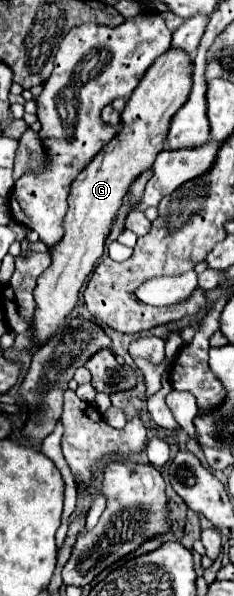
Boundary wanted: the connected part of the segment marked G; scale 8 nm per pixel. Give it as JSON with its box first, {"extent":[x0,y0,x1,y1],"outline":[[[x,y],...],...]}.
{"extent":[30,49,192,351],"outline":[[[170,49],[166,51],[166,55],[158,57],[158,61],[154,61],[154,65],[146,71],[146,75],[140,79],[138,87],[134,89],[134,93],[130,95],[124,111],[122,111],[122,127],[118,131],[118,135],[114,135],[114,139],[110,143],[106,143],[106,147],[82,169],[82,173],[72,181],[70,187],[70,195],[68,195],[68,211],[64,215],[62,221],[62,229],[64,229],[64,237],[54,245],[48,247],[48,253],[52,257],[50,267],[38,277],[38,285],[34,289],[34,301],[36,301],[36,309],[34,309],[34,317],[30,323],[30,351],[38,351],[38,347],[42,347],[56,331],[58,327],[64,325],[64,321],[70,317],[72,309],[78,303],[78,293],[82,283],[86,281],[88,273],[94,269],[96,261],[102,257],[104,251],[104,241],[110,233],[112,221],[120,209],[122,197],[128,193],[130,183],[146,169],[152,167],[156,155],[164,149],[164,141],[168,135],[168,125],[172,115],[182,107],[182,103],[186,103],[186,97],[190,93],[192,87],[192,61],[190,55],[186,55],[184,51],[176,51]]]}

